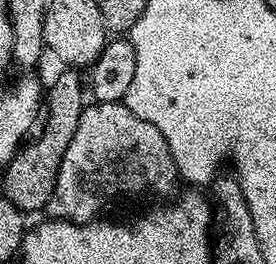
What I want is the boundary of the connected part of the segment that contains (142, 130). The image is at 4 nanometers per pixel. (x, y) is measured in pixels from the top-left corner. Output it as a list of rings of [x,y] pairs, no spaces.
[[[121,101],[118,103],[89,102],[78,121],[78,133],[74,133],[74,141],[66,149],[62,157],[62,165],[56,174],[54,193],[46,208],[47,214],[54,219],[68,219],[71,223],[91,223],[96,215],[111,199],[119,195],[140,195],[151,187],[156,187],[160,195],[168,195],[178,184],[176,162],[170,153],[170,145],[166,145],[166,137],[150,125],[150,121],[142,121],[138,113],[130,113],[130,109]]]

